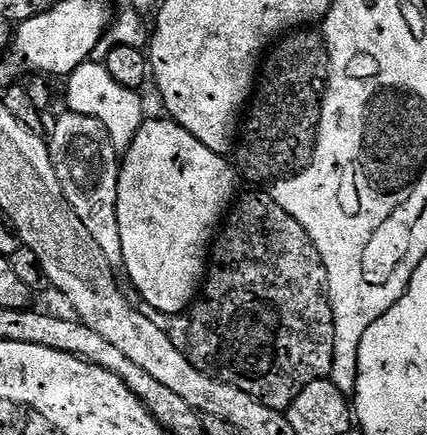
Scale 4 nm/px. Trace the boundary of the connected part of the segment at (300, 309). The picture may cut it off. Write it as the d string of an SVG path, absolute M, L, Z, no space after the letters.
M251 191L255 192L249 193L248 196L240 195L228 211L225 223L209 253L207 275L203 287L190 308L177 316L170 317L169 335L173 346L177 346L177 350L181 350L181 354L185 354L187 361L193 366L197 366L197 370L201 370L207 376L214 376L222 384L232 384L237 386L237 390L245 390L245 394L257 398L265 406L285 410L293 402L293 398L297 398L297 394L301 394L301 390L305 390L305 386L309 386L309 382L325 380L331 375L333 350L335 349L335 327L333 326L331 299L327 293L327 271L317 246L313 246L313 242L309 238L309 234L305 234L301 222L297 222L297 218L285 214L285 210L281 210L281 206L277 206L277 202L266 191Z

